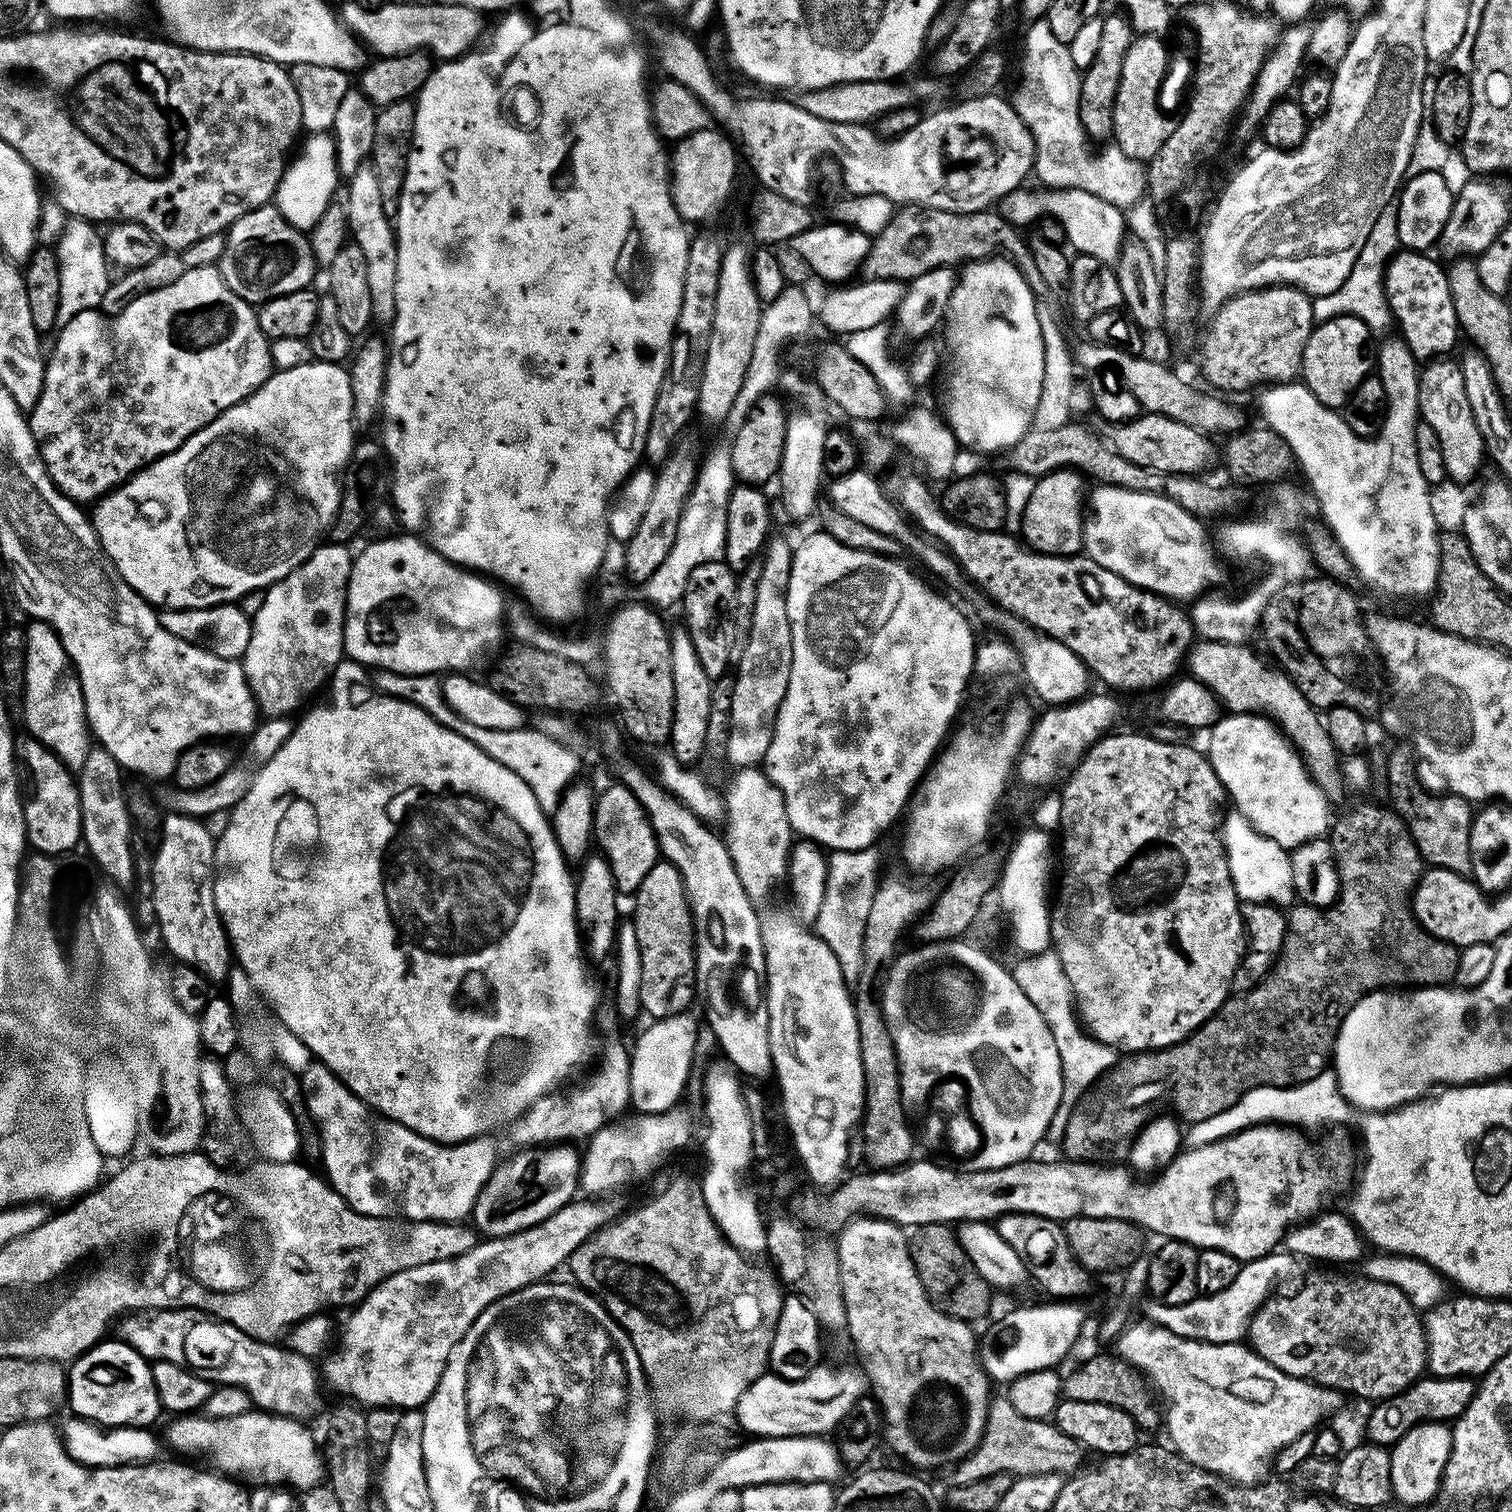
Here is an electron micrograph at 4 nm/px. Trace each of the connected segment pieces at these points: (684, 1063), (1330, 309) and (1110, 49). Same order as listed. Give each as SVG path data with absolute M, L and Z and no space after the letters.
M690 1014L655 1019L631 1045L630 1100L631 1107L641 1115L668 1112L675 1107L690 1076L696 1048L696 1022Z
M1398 203L1388 204L1382 210L1378 222L1374 222L1374 230L1370 230L1370 238L1366 238L1366 246L1362 246L1362 254L1358 254L1358 264L1351 271L1346 282L1338 291L1325 297L1315 297L1312 303L1312 319L1315 323L1329 321L1340 316L1354 316L1366 322L1374 334L1390 328L1393 325L1392 313L1387 307L1384 294L1384 269L1389 260L1400 248L1398 238Z
M1105 15L1102 19L1102 34L1099 39L1097 54L1088 68L1083 69L1080 78L1080 101L1078 102L1078 118L1082 124L1084 135L1089 141L1107 141L1112 136L1112 107L1118 92L1118 82L1122 74L1122 62L1126 58L1126 50L1130 50L1134 39L1131 24L1123 15Z

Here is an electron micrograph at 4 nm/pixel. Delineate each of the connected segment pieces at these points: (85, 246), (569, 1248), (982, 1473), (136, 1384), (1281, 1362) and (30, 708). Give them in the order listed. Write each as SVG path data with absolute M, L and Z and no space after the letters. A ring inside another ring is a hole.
M75 218L67 221L60 241L54 244L56 262L60 271L59 319L69 320L80 312L96 310L101 307L104 295L108 292L110 269L104 257L104 241L101 233L96 233L91 223Z
M573 1199L572 1203L562 1206L550 1218L546 1218L542 1222L538 1222L538 1226L532 1226L526 1230L522 1230L513 1236L498 1236L495 1238L484 1238L476 1243L470 1251L462 1254L458 1258L450 1258L442 1262L426 1262L426 1266L412 1266L410 1270L400 1270L398 1274L392 1274L390 1278L386 1278L378 1286L374 1286L374 1290L370 1290L370 1294L365 1300L360 1301L351 1309L352 1312L348 1316L348 1321L342 1324L338 1332L338 1348L340 1344L340 1352L333 1351L331 1355L323 1361L322 1376L328 1384L336 1392L341 1392L341 1397L351 1398L355 1403L361 1406L369 1406L373 1404L376 1408L384 1408L389 1404L392 1408L416 1408L423 1409L425 1402L434 1394L434 1390L438 1386L438 1378L442 1378L442 1370L446 1366L446 1362L450 1358L450 1350L454 1350L454 1346L458 1346L467 1337L470 1326L478 1318L478 1314L482 1314L482 1310L486 1310L494 1302L498 1302L504 1296L508 1296L512 1292L521 1292L526 1286L531 1284L539 1284L547 1281L548 1276L556 1267L567 1265L570 1254L574 1250L578 1250L578 1246L582 1246L582 1242L586 1242L586 1238L590 1238L598 1229L606 1224L612 1223L616 1219L618 1212L608 1205L608 1202L589 1202L587 1199Z
M993 1395L988 1402L988 1421L982 1438L965 1460L951 1469L953 1485L978 1482L994 1474L1007 1472L1013 1478L1042 1474L1071 1474L1081 1467L1079 1441L1068 1437L1055 1423L1041 1418L1035 1420L1018 1414L1007 1395ZM1049 1423L1049 1424L1048 1424Z
M118 1338L105 1339L77 1356L67 1373L68 1406L81 1419L101 1427L148 1428L162 1414L157 1390L150 1383L149 1361Z
M1357 1274L1312 1280L1302 1285L1293 1296L1275 1296L1265 1300L1252 1315L1246 1333L1252 1351L1270 1362L1270 1366L1299 1380L1311 1380L1344 1394L1353 1392L1369 1402L1396 1396L1425 1375L1424 1322L1421 1313L1402 1290Z
M59 642L53 643L53 648L33 647L26 654L23 702L27 735L47 746L69 770L82 767L90 747L88 715L76 668Z

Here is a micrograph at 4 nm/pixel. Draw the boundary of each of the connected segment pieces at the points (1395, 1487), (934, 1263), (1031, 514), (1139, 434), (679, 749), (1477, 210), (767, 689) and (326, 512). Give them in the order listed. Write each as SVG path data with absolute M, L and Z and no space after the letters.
M1444 1422L1416 1424L1390 1448L1388 1482L1391 1495L1404 1504L1424 1504L1432 1499L1442 1484L1444 1467L1452 1445L1452 1429Z
M923 1224L911 1233L910 1247L920 1281L928 1289L930 1302L937 1310L965 1322L977 1322L987 1314L993 1289L978 1274L974 1262L970 1262L960 1245L957 1233L949 1225Z
M1071 468L1058 469L1039 477L1024 504L1024 513L1020 516L1020 532L1023 543L1031 551L1039 552L1042 556L1074 556L1083 549L1084 523L1086 519L1086 488L1085 477L1079 471Z
M1158 413L1141 414L1135 420L1127 420L1125 424L1105 423L1103 427L1103 439L1113 452L1128 459L1130 463L1152 468L1156 472L1200 474L1200 471L1218 456L1217 445L1215 448L1205 433Z
M684 627L672 628L668 641L670 642L670 674L674 676L674 712L672 714L672 729L668 740L672 748L670 755L685 766L695 765L705 739L706 722L710 717L711 692L713 681L702 670L698 662L697 652L691 642L691 634Z
M1472 179L1455 193L1451 206L1450 217L1443 226L1442 234L1436 243L1436 250L1452 262L1462 257L1473 257L1480 255L1482 250L1494 242L1494 238L1509 227L1510 204L1505 192L1498 186L1492 184L1493 181Z
M775 534L768 536L762 549L760 568L758 567L756 582L751 589L752 612L750 611L747 635L742 641L744 649L741 652L739 649L738 659L734 664L731 724L725 752L727 763L732 763L733 769L750 768L763 761L772 737L776 711L788 685L792 643L790 620L786 618L786 590L792 569L793 551L791 543L788 545L782 537Z
M321 360L309 362L302 366L296 366L294 370L286 370L285 372L273 371L267 382L264 383L258 391L247 396L240 404L230 406L221 416L215 416L205 428L193 434L181 448L174 450L170 454L166 454L160 460L156 460L154 463L149 464L148 467L140 469L136 475L132 476L129 480L125 480L120 487L113 489L107 496L101 496L95 507L91 509L93 512L90 512L92 529L95 530L96 536L100 539L100 546L104 549L104 555L111 560L116 568L117 574L121 576L121 578L124 579L143 600L148 601L149 604L155 606L157 609L191 610L194 608L213 608L219 604L237 603L252 591L268 589L272 584L279 582L280 579L286 578L296 567L302 566L302 564L314 554L316 548L322 544L325 537L331 533L332 526L336 523L336 517L340 515L340 505L342 503L342 477L345 475L349 460L352 459L352 450L358 443L358 435L356 436L358 425L354 419L356 414L354 410L354 394L352 393L348 374L349 369L345 367L344 364L327 364Z

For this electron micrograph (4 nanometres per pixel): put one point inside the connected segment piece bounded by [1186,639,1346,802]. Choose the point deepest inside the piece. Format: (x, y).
(1237, 678)

